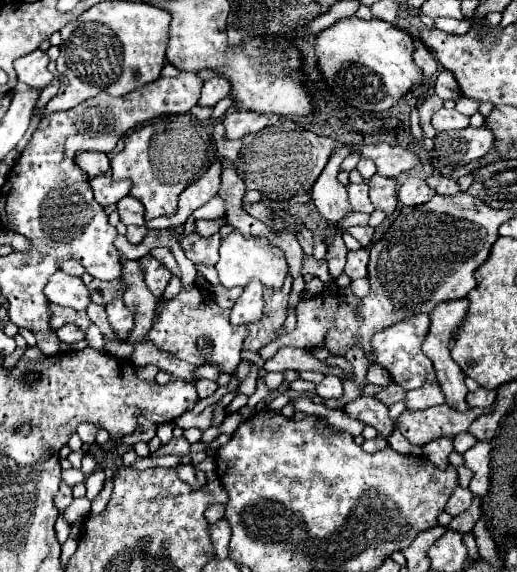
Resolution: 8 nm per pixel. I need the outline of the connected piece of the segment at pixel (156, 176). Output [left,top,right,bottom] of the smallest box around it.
[111,112,217,220]

